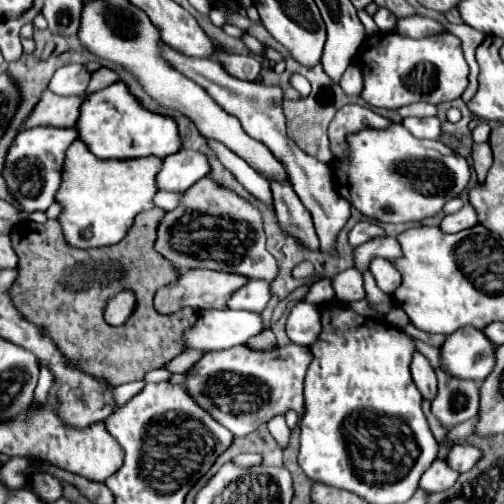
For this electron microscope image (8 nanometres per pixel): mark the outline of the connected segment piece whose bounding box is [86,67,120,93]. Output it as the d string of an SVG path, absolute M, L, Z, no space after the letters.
M102 67L102 69L98 69L96 73L92 73L92 81L90 81L90 85L88 85L88 91L86 91L86 93L100 91L100 89L104 89L104 87L108 87L108 85L116 83L118 79L120 79L120 75L118 75L116 71Z

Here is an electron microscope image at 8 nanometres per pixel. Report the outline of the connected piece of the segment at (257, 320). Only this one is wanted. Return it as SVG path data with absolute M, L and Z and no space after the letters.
M234 309L200 311L198 323L186 331L188 349L220 351L246 341L266 329L260 313Z

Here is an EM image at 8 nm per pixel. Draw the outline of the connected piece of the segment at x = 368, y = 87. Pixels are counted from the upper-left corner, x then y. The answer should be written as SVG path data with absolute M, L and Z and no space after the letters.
M394 31L366 37L352 59L362 73L362 99L372 107L400 109L418 101L444 103L458 99L468 85L468 65L462 55L460 39L440 33L424 39L410 39Z

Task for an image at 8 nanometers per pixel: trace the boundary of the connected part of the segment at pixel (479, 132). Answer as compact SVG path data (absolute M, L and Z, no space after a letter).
M478 123L476 129L472 131L474 143L486 143L488 137L490 137L490 125L488 123Z

